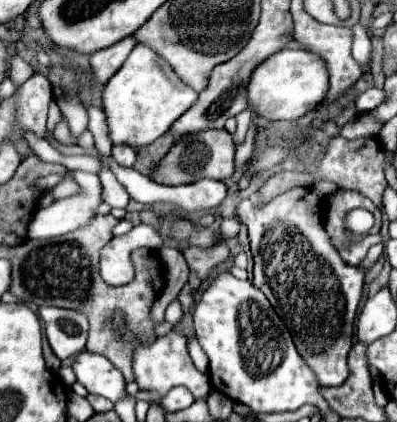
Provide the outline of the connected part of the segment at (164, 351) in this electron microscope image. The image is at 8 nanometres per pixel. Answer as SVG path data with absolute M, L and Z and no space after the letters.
M170 331L164 337L158 337L154 343L136 343L132 349L132 373L134 381L140 385L140 389L154 389L160 395L166 395L172 387L184 385L192 391L196 399L206 397L210 393L210 379L206 373L200 373L186 349L186 337L178 331Z

